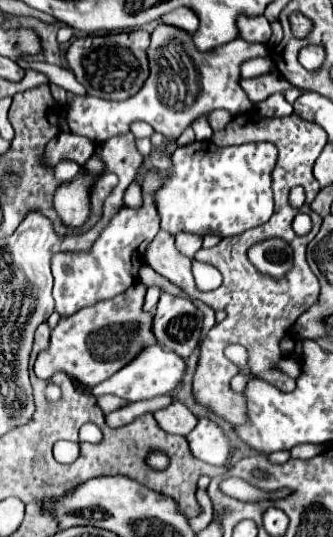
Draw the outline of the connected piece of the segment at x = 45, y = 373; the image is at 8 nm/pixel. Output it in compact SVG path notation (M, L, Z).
M137 282L111 300L97 302L69 318L61 318L57 328L51 330L49 346L41 350L35 360L37 378L49 382L53 374L65 372L67 376L91 388L111 378L119 368L135 360L135 356L139 356L147 346L157 344L153 334L153 314L143 310L145 292L147 286Z

